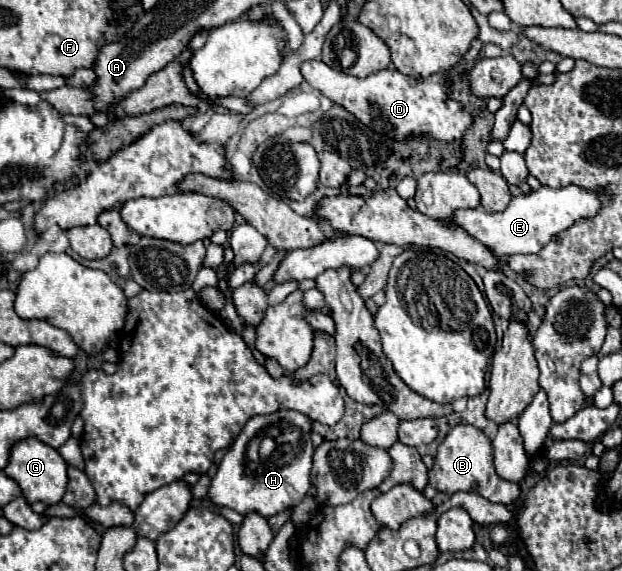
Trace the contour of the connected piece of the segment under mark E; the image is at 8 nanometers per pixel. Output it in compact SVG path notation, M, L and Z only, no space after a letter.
M576 185L562 189L540 187L536 193L526 193L512 197L510 205L502 213L486 213L482 207L476 209L458 209L450 219L440 219L452 227L464 229L470 237L486 245L496 257L508 257L514 253L538 253L554 235L570 227L582 217L596 215L600 207L598 197L592 191L586 191Z

